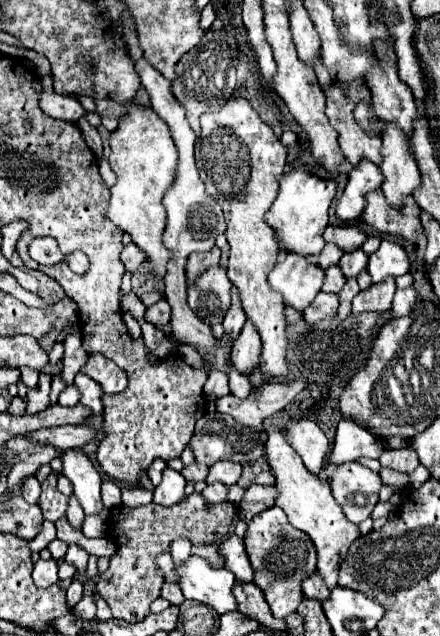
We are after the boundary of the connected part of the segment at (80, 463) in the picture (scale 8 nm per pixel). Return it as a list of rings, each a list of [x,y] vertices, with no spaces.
[[[69,448],[61,454],[63,476],[67,476],[75,488],[75,496],[81,502],[85,514],[101,514],[109,518],[109,510],[101,502],[101,474],[93,466],[91,458],[81,448]]]

